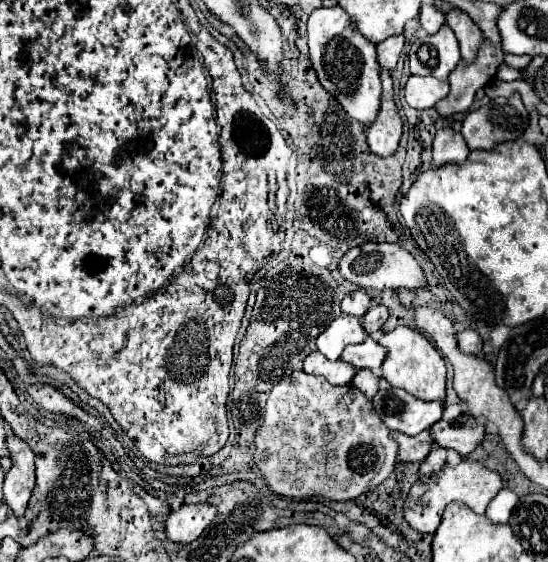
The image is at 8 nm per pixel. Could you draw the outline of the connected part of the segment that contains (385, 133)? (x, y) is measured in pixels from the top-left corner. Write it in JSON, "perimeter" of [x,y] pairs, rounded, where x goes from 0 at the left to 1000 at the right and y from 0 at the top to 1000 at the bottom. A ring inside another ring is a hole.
{"perimeter":[[[695,126],[695,144],[699,144],[699,183],[695,198],[684,212],[684,222],[677,222],[670,237],[670,254],[677,262],[677,272],[692,279],[714,279],[724,272],[728,247],[735,240],[735,212],[728,205],[728,194],[717,176],[717,144],[710,126]]]}

